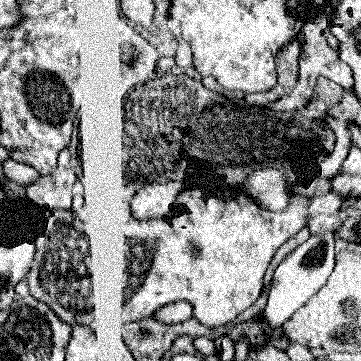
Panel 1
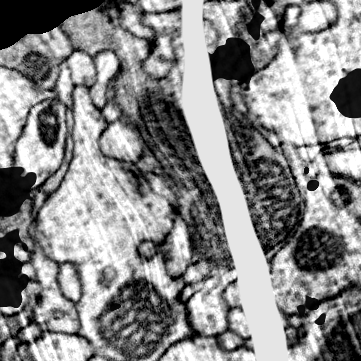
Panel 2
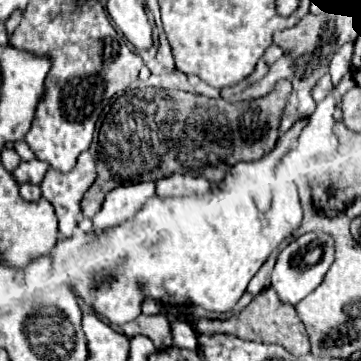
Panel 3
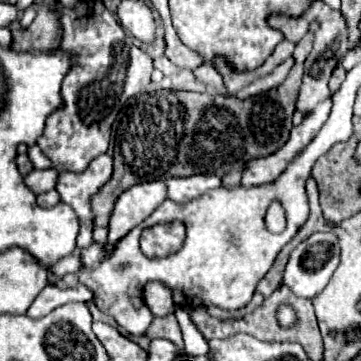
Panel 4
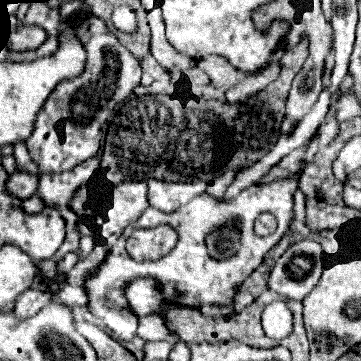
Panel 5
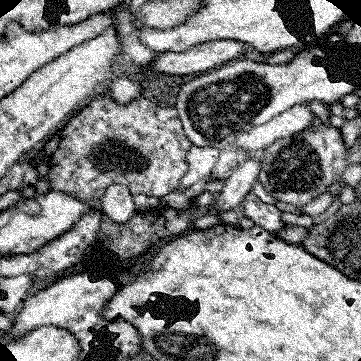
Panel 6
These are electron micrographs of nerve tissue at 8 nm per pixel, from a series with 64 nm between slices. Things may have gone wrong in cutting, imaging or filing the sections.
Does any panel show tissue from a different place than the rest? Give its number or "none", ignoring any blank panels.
6

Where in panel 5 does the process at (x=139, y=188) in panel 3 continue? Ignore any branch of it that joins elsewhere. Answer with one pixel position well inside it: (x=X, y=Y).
(x=124, y=203)

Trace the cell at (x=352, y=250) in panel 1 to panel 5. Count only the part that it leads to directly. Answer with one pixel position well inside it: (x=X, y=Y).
(x=343, y=310)

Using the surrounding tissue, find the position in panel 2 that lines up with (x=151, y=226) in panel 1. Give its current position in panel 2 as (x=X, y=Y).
(x=158, y=261)

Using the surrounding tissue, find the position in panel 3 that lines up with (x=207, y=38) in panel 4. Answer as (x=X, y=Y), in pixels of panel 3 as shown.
(x=195, y=39)

